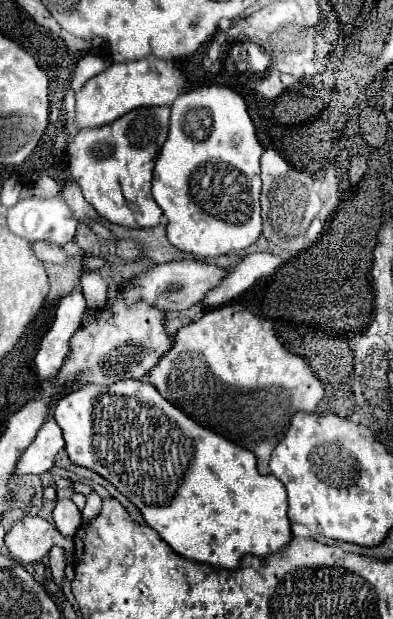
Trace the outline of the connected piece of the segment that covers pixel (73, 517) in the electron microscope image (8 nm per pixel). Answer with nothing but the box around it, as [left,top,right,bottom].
[54,498,82,536]

